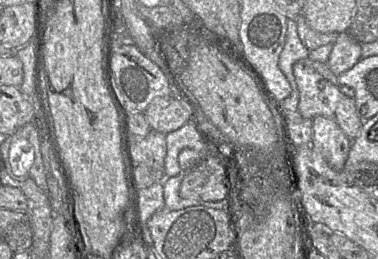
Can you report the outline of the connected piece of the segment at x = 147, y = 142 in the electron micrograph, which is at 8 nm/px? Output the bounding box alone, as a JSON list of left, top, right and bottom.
[131,130,166,172]

